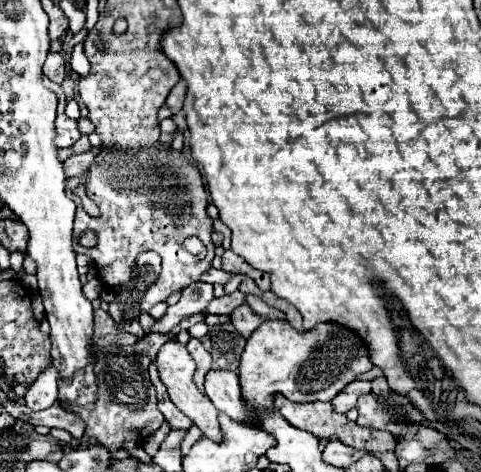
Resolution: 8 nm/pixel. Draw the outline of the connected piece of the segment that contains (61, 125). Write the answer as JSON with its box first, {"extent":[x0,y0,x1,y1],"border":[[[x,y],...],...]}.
{"extent":[56,114,80,148],"border":[[[58,114],[58,118],[56,118],[56,132],[58,132],[58,136],[56,136],[56,146],[58,148],[68,148],[80,138],[78,122],[70,120],[66,114]]]}

